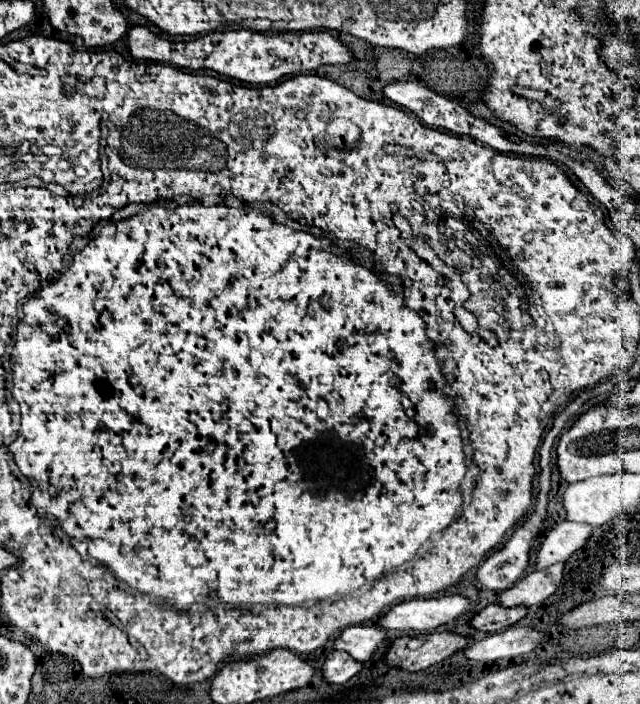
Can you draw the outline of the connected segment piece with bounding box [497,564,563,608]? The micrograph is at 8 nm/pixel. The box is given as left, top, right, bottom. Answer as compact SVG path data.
M553 564L545 570L535 570L521 578L513 588L501 592L497 596L497 604L503 608L511 606L533 606L547 600L561 584L563 564Z

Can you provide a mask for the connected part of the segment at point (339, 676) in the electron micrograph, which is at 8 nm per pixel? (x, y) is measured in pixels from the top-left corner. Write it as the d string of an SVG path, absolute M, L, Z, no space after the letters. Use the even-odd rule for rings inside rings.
M339 650L329 652L329 656L321 666L323 680L329 684L345 684L359 670L361 670L361 662L353 660L347 652L339 652Z

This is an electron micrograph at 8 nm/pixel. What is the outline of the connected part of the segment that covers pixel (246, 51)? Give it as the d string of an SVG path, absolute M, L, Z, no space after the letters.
M133 26L127 32L127 52L135 60L153 60L165 62L179 68L189 70L213 70L227 78L265 86L277 84L295 74L307 74L317 70L325 64L347 64L351 62L351 50L343 46L337 38L329 32L283 32L283 34L261 34L251 30L225 30L225 32L211 32L197 40L167 40L159 34L153 34L145 26Z

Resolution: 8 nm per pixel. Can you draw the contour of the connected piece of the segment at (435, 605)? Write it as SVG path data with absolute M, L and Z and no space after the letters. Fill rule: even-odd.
M439 596L439 598L413 598L399 602L379 618L379 626L397 630L429 632L441 624L451 622L469 608L469 600L463 596Z

